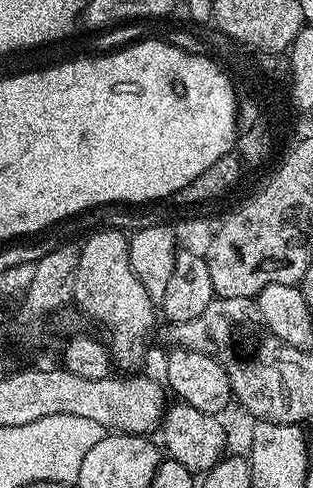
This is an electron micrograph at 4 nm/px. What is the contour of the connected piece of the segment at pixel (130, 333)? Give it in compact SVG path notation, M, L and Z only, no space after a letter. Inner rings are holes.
M102 228L90 235L91 238L78 250L79 267L76 268L72 302L89 321L91 318L110 329L108 353L113 365L122 369L119 371L134 372L146 358L142 337L154 326L156 302L144 284L140 284L136 272L132 272L127 235L115 228Z

